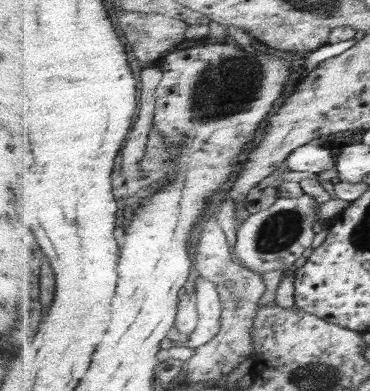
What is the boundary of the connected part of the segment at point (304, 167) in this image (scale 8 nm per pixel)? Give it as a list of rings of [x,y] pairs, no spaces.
[[[315,142],[303,145],[292,152],[285,161],[285,167],[292,171],[320,173],[336,167],[337,148],[329,142]]]

